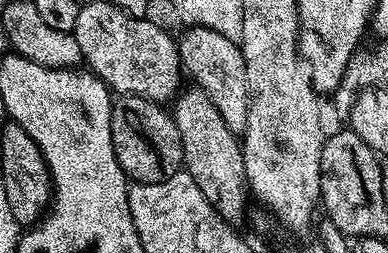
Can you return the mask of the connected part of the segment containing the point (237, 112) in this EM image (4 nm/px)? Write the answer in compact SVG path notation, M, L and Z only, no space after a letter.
M192 25L185 31L187 32L178 39L184 71L188 75L190 73L195 79L192 81L195 81L196 87L202 88L207 94L207 98L211 98L211 102L215 102L215 110L219 110L219 114L223 114L223 122L227 122L229 129L238 134L244 133L247 126L247 114L249 113L249 87L247 86L247 66L243 62L240 43L219 34L215 30L207 30L197 25Z

